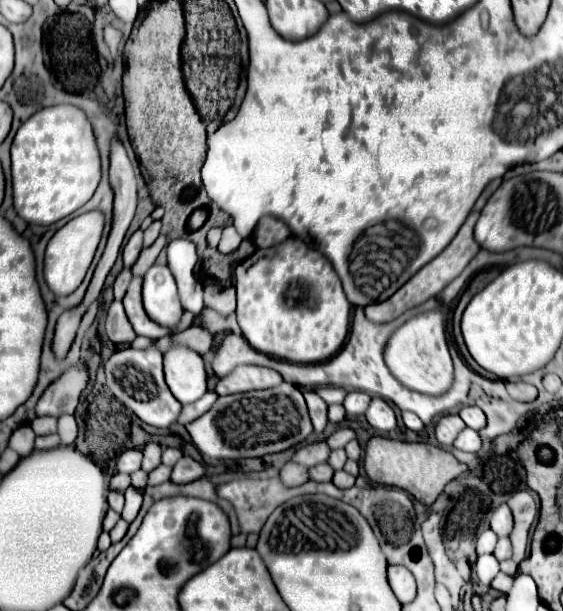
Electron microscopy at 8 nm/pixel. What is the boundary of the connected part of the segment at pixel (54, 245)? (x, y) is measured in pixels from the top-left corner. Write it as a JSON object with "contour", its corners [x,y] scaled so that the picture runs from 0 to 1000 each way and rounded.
{"contour":[[[160,345],[124,358],[85,394],[78,414],[78,457],[96,483],[124,483],[146,463],[171,414],[171,404],[178,398],[181,375],[185,375],[185,352],[178,345]]]}

